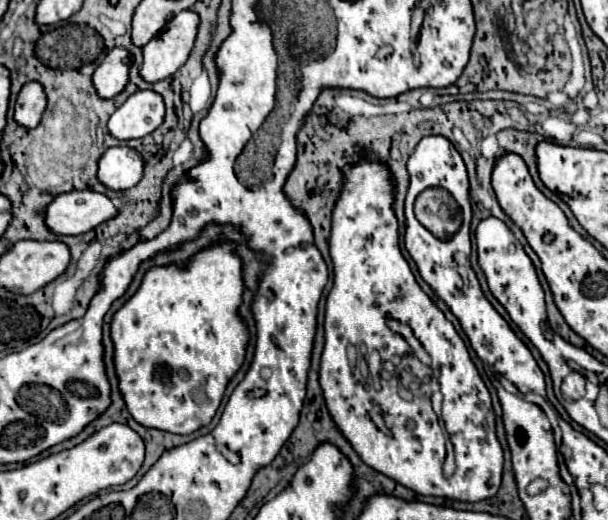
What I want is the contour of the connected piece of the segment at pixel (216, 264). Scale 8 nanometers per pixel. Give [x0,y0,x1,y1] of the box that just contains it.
[110,242,250,434]

